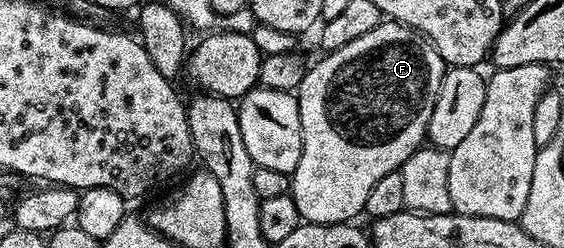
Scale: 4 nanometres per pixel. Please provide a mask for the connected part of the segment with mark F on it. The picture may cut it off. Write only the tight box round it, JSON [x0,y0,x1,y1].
[291,19,447,224]

